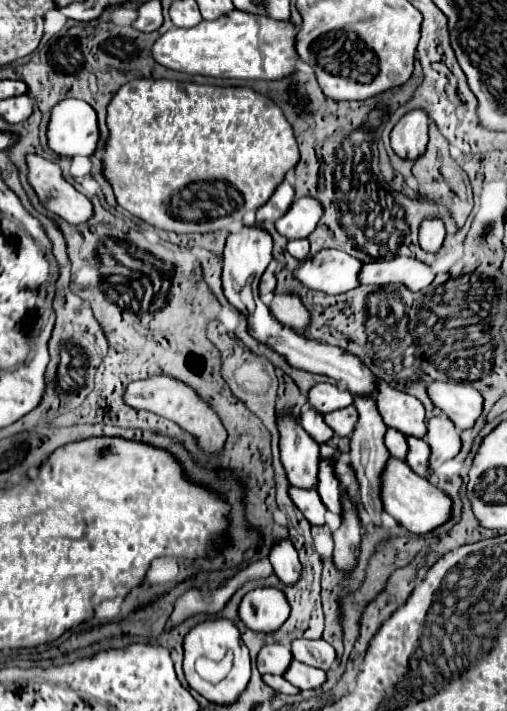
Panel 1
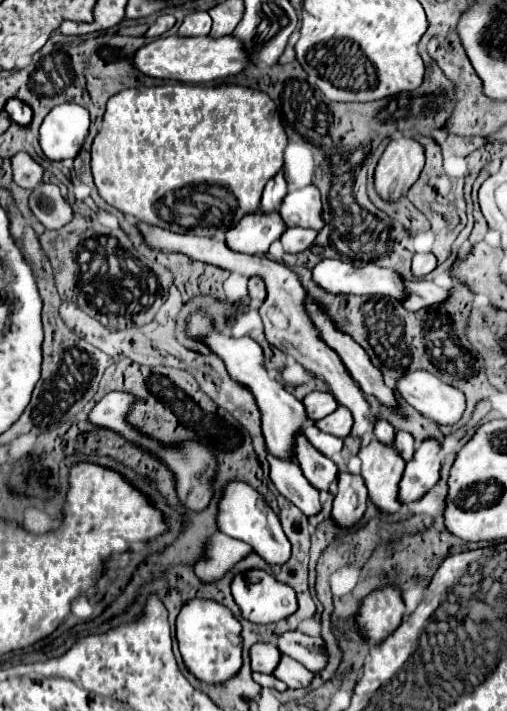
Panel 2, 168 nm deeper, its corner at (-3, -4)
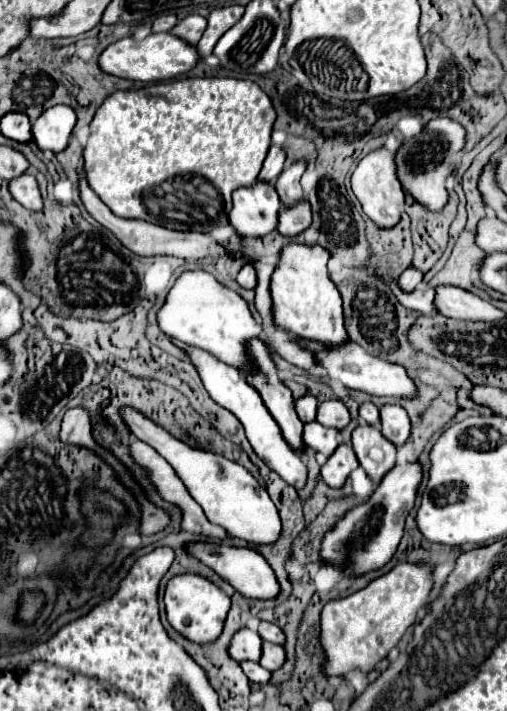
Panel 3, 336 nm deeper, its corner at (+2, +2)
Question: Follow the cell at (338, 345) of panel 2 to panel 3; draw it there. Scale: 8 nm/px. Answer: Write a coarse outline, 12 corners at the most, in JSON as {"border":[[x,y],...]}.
{"border":[[289,243],[271,275],[273,321],[347,341],[331,253]]}

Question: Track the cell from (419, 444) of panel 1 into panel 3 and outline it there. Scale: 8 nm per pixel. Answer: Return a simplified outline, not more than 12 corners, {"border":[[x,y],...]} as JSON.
{"border":[[401,405],[381,407],[381,433],[403,445],[411,419]]}

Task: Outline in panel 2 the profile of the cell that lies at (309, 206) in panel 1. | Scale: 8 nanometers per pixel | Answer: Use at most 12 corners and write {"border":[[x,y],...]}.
{"border":[[320,191],[288,193],[280,217],[288,229],[322,231]]}

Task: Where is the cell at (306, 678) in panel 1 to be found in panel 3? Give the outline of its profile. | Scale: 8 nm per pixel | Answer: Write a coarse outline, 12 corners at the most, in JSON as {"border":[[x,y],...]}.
{"border":[[265,641],[259,663],[275,671],[285,661],[283,647]]}

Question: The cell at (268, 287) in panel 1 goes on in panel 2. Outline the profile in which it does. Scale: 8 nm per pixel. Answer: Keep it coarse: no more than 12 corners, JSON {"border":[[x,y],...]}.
{"border":[[250,277],[248,293],[252,305],[260,307],[266,297],[266,285],[260,277]]}

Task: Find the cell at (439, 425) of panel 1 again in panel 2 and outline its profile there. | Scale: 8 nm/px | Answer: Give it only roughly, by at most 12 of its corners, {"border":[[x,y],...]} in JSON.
{"border":[[428,437],[406,463],[402,503],[414,501],[440,477],[440,441]]}

